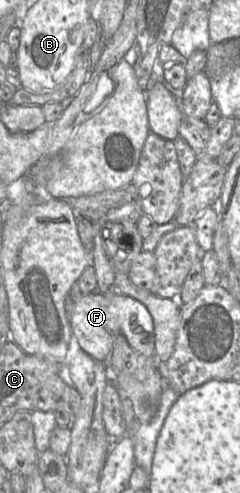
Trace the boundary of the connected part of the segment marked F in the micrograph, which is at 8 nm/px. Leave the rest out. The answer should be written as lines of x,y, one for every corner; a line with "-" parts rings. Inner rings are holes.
118,291
113,294
84,294
74,303
70,325
81,349
96,361
109,362
114,340
119,334
125,336
135,351
145,356
155,354
154,322
149,310
139,300

